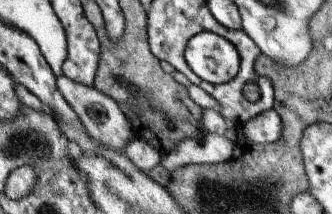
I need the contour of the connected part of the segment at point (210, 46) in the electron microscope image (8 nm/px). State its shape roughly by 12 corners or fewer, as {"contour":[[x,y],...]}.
{"contour":[[216,32],[195,34],[184,56],[213,85],[239,71],[236,47]]}

